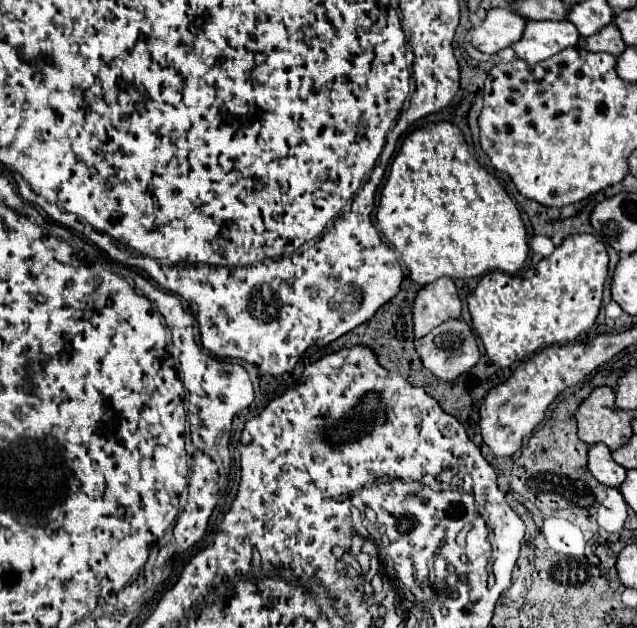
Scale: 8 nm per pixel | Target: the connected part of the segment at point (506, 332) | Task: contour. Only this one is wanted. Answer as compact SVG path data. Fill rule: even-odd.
M573 234L567 236L549 258L543 258L527 272L521 272L517 276L509 276L503 272L485 274L475 292L469 296L469 312L473 318L473 326L479 332L487 356L493 360L493 364L509 368L515 362L527 360L529 354L539 352L545 344L567 344L573 342L581 332L589 330L601 310L607 270L609 254L605 244L599 242L593 234Z

